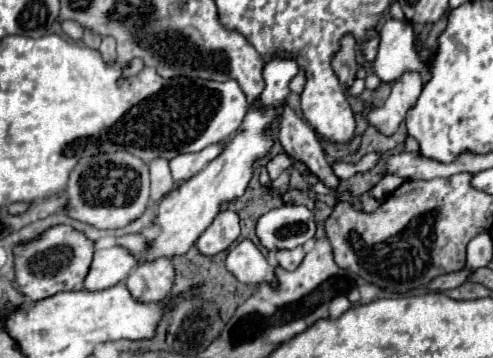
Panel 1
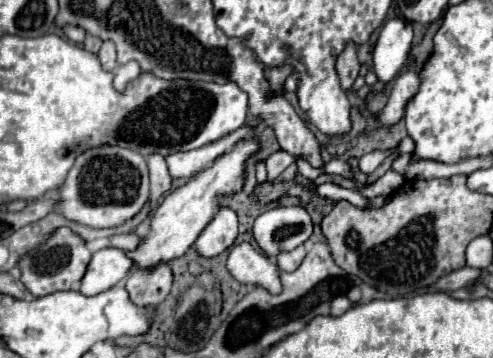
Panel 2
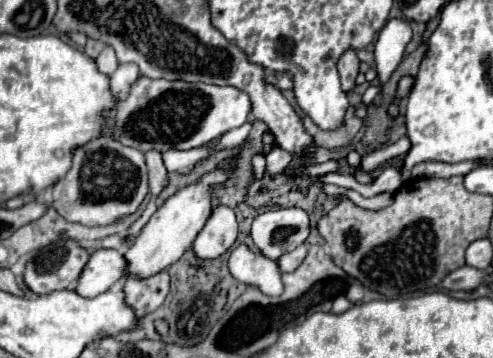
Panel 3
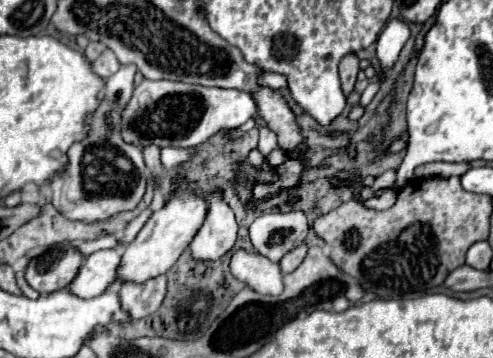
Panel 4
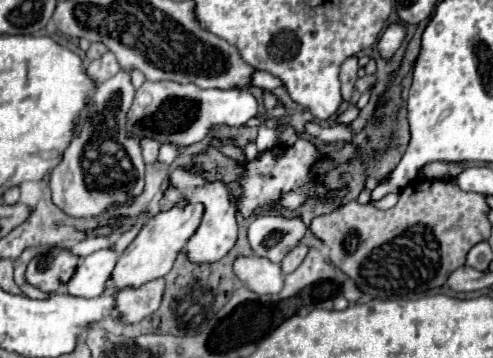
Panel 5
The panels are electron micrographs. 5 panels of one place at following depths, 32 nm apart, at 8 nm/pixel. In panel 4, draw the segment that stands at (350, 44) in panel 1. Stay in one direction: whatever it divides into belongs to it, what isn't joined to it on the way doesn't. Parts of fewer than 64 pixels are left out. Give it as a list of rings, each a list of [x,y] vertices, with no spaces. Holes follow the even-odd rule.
[[[350,54],[340,62],[340,80],[342,80],[342,92],[346,98],[354,90],[356,74],[358,74],[358,58],[354,54]]]

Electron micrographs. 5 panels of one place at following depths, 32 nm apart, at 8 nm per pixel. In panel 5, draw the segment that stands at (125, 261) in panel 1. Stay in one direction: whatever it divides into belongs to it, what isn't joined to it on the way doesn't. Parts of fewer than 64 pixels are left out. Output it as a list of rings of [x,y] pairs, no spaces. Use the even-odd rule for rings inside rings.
[[[98,250],[80,260],[72,280],[64,286],[64,292],[70,296],[96,298],[104,292],[104,284],[116,266],[118,254],[112,250]]]

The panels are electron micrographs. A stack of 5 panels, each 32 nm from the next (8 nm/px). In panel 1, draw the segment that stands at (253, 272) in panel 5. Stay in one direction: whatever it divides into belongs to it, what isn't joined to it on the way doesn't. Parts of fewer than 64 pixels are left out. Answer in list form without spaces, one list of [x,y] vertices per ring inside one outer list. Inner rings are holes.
[[[242,240],[228,252],[226,268],[242,284],[270,284],[276,288],[276,268],[250,240]]]

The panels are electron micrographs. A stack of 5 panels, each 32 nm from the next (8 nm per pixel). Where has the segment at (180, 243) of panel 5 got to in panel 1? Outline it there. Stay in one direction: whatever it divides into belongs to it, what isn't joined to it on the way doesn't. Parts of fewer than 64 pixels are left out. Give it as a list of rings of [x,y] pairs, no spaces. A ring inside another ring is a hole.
[[[274,58],[272,62],[268,62],[264,66],[266,88],[264,88],[262,96],[258,98],[256,106],[252,110],[248,110],[248,114],[246,114],[246,118],[240,126],[240,134],[234,136],[234,140],[224,148],[224,152],[216,160],[212,160],[204,170],[200,170],[190,180],[186,180],[182,186],[178,186],[170,194],[166,194],[162,198],[162,202],[158,204],[154,226],[160,232],[158,232],[156,238],[152,238],[146,244],[146,250],[140,256],[142,262],[158,260],[160,256],[174,258],[174,256],[186,254],[188,248],[198,240],[198,236],[210,226],[210,222],[214,220],[214,216],[220,210],[220,204],[230,202],[230,200],[244,194],[244,190],[246,190],[246,186],[252,178],[254,160],[264,156],[266,150],[272,146],[272,142],[266,140],[264,130],[278,116],[278,112],[282,110],[282,104],[286,104],[286,98],[288,98],[288,92],[290,92],[288,82],[296,72],[298,72],[296,62],[284,60],[284,58]]]

